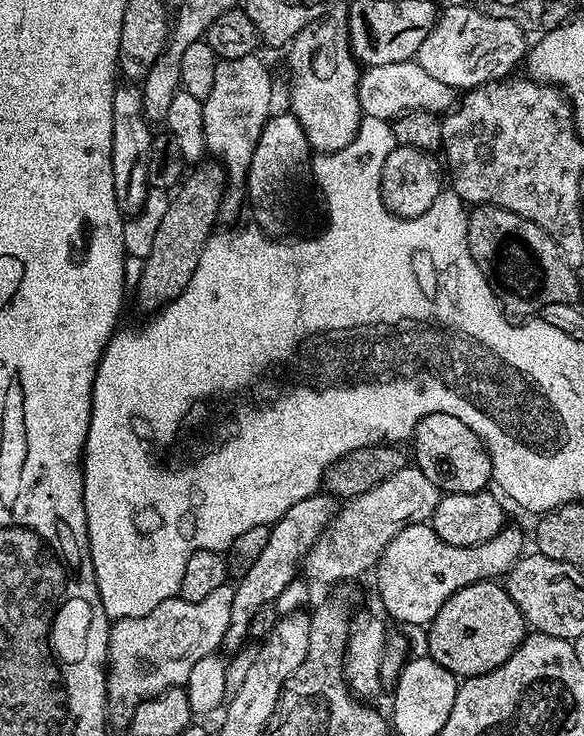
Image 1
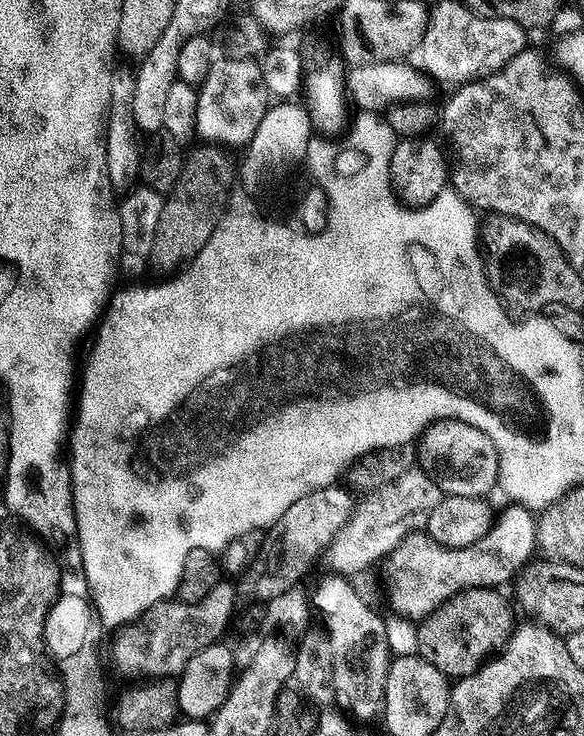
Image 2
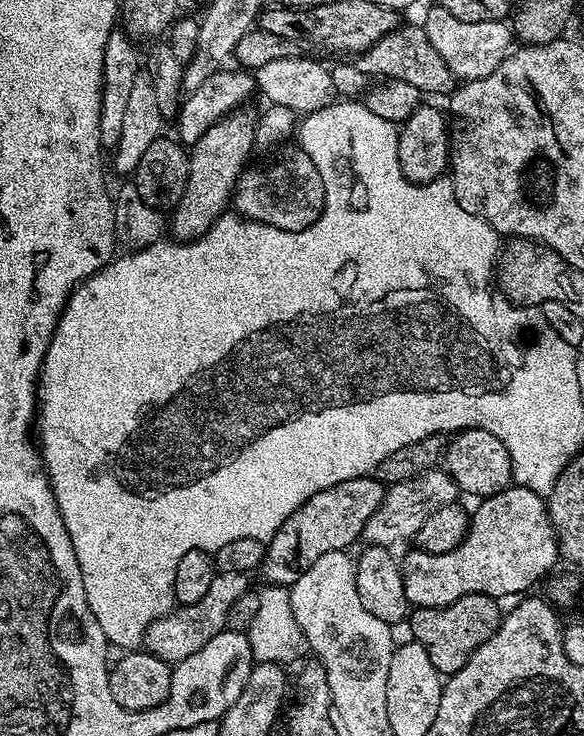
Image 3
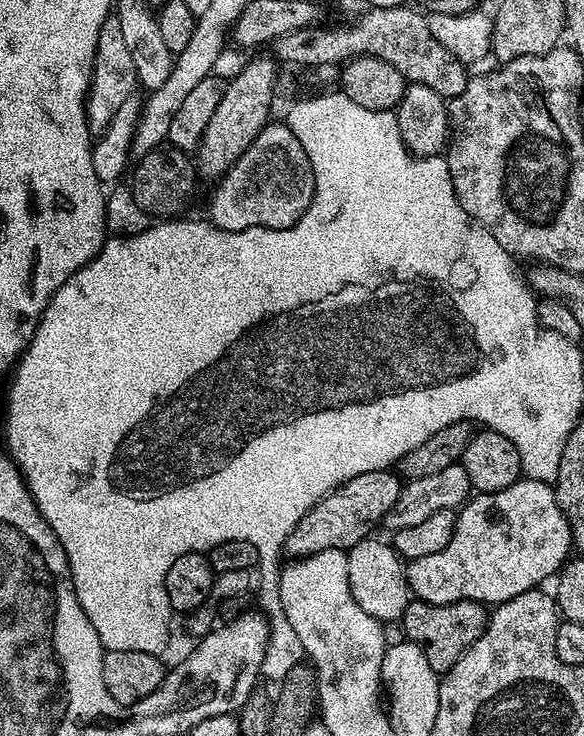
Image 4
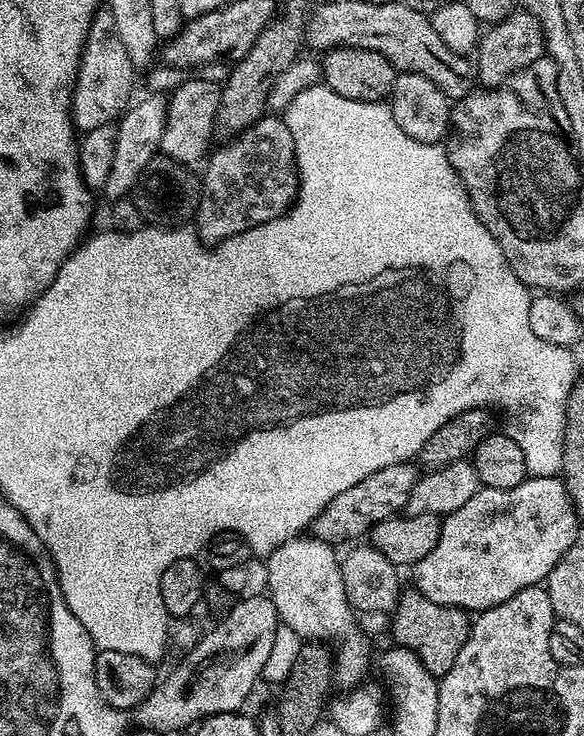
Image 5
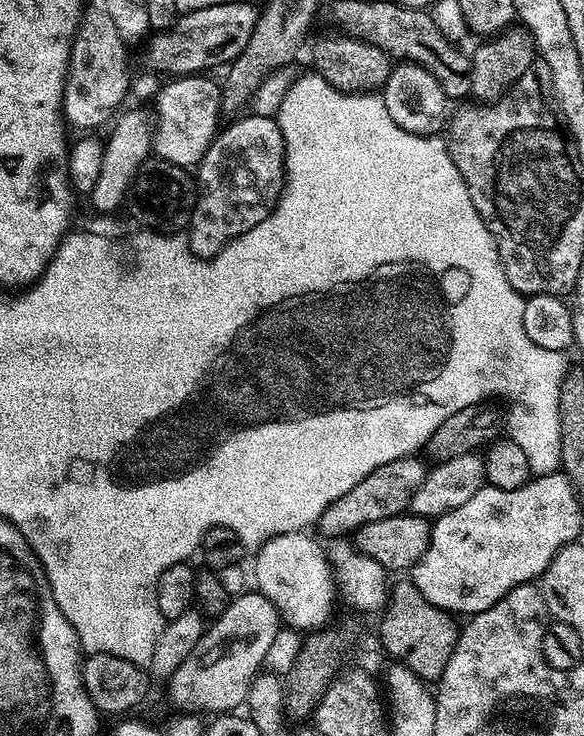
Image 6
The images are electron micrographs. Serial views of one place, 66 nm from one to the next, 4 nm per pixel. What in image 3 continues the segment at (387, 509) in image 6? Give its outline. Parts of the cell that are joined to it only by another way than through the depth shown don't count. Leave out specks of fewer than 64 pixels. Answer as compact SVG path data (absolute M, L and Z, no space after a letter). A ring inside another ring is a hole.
M371 475L359 476L338 482L302 502L302 506L298 506L298 510L294 510L294 514L290 514L267 541L264 560L258 569L259 575L264 575L263 583L290 586L302 573L310 570L322 554L351 549L351 544L363 537L366 522L370 522L370 514L378 510L385 491L385 485Z

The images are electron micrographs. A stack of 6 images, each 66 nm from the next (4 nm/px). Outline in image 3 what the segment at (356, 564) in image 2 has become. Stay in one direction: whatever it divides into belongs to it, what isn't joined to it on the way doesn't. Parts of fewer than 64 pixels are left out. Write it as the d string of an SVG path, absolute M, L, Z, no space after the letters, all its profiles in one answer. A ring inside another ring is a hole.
M433 470L418 478L410 478L406 482L391 485L385 491L382 502L374 514L370 514L370 522L366 522L363 539L369 545L395 546L399 540L411 541L415 537L418 526L430 518L434 510L447 504L457 503L461 490L454 478L443 470Z

